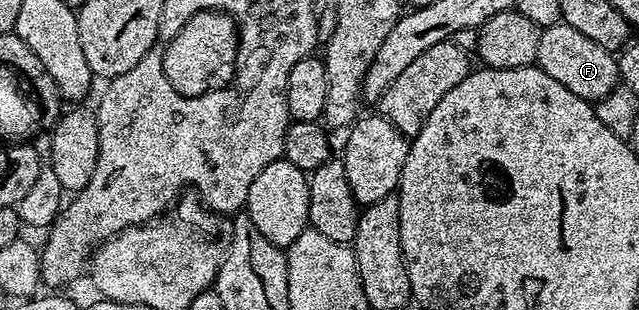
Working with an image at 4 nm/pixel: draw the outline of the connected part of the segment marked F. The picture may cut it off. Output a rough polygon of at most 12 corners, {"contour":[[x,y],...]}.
{"contour":[[563,20],[542,29],[536,65],[594,104],[618,59]]}

